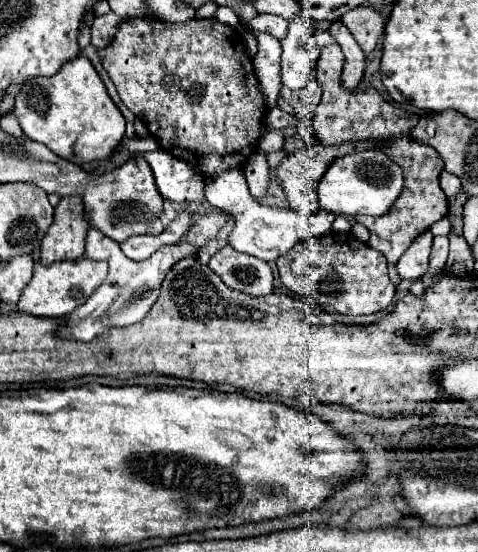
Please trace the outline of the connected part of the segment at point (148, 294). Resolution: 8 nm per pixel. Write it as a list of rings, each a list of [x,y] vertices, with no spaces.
[[[84,212],[86,222],[88,222],[88,234],[86,234],[86,256],[92,256],[94,260],[104,260],[108,262],[108,276],[104,280],[104,284],[100,284],[100,288],[96,288],[96,292],[74,312],[70,312],[70,316],[62,318],[58,324],[56,334],[60,338],[66,340],[80,340],[80,342],[90,342],[96,336],[112,330],[112,328],[122,328],[122,326],[130,326],[138,320],[142,320],[148,310],[152,308],[152,304],[156,302],[158,294],[160,294],[160,286],[164,276],[170,272],[170,268],[188,256],[196,256],[200,252],[200,248],[194,248],[192,244],[174,244],[174,246],[162,246],[158,252],[154,252],[148,260],[142,262],[134,262],[130,258],[126,258],[118,246],[118,242],[114,242],[112,238],[104,236],[100,230],[96,230],[90,224],[90,216]]]

